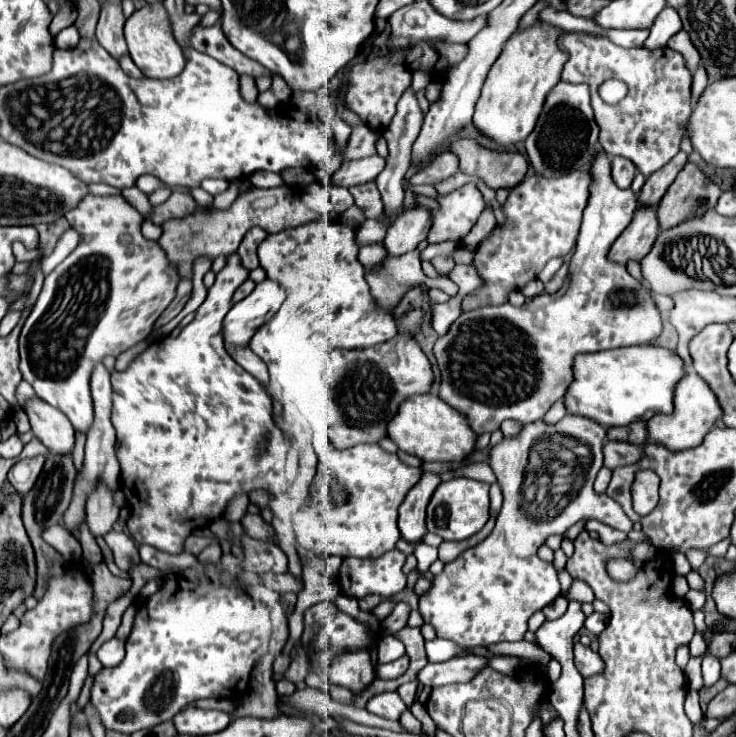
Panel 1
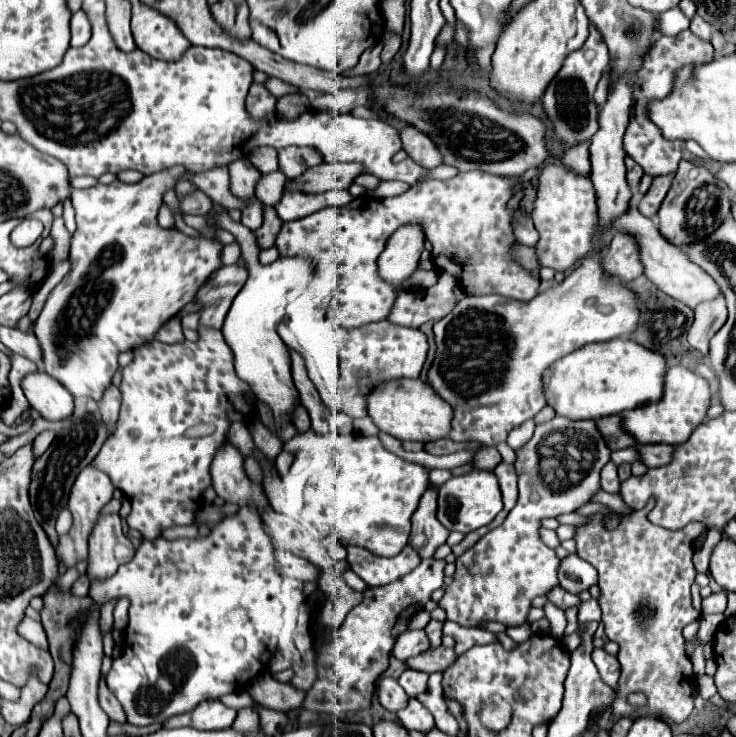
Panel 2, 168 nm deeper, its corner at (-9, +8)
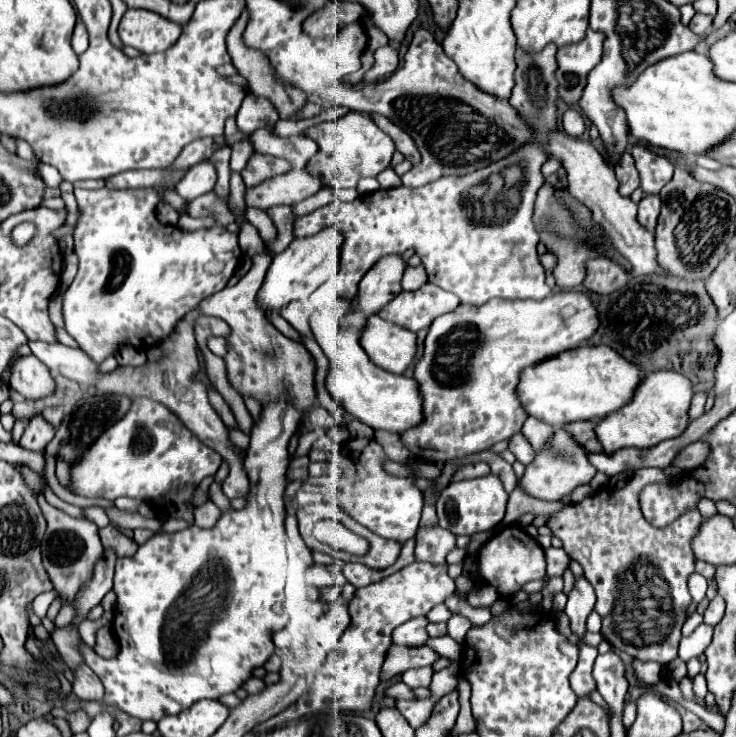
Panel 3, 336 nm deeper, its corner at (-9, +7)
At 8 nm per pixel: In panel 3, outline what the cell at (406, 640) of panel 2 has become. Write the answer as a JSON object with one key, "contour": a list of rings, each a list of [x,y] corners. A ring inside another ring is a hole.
{"contour":[[[424,616],[408,620],[408,624],[402,624],[402,626],[398,626],[398,628],[394,630],[392,642],[394,642],[396,646],[408,646],[408,648],[424,646],[426,640],[428,640],[426,624],[428,624],[428,620],[426,620]]]}

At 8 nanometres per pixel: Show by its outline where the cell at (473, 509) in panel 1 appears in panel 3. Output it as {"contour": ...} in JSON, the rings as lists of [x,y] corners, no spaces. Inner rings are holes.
{"contour":[[[494,474],[482,476],[482,478],[472,478],[472,480],[460,480],[448,484],[438,502],[436,502],[436,512],[438,512],[438,526],[444,530],[450,530],[452,534],[466,534],[472,536],[476,532],[486,532],[494,526],[498,526],[504,518],[508,494]]]}

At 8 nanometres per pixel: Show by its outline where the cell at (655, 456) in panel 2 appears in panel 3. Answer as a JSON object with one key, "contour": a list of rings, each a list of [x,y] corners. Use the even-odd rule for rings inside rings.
{"contour":[[[702,440],[692,442],[676,454],[676,458],[672,460],[672,466],[680,470],[694,470],[706,460],[706,456],[708,456],[708,444],[704,444]]]}

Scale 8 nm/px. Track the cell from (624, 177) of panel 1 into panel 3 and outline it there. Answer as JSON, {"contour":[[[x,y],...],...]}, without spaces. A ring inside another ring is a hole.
{"contour":[[[626,150],[620,158],[620,162],[616,164],[614,168],[616,172],[616,178],[620,182],[620,194],[622,196],[630,196],[638,186],[640,186],[640,176],[636,172],[636,166],[634,166],[634,158],[630,156],[630,152]]]}

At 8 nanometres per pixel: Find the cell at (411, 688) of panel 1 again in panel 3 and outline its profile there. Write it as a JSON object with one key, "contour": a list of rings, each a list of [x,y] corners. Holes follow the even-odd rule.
{"contour":[[[430,666],[426,668],[416,668],[416,670],[406,670],[402,674],[402,682],[410,688],[420,688],[420,686],[428,686],[430,684],[430,676],[434,674],[434,670]]]}

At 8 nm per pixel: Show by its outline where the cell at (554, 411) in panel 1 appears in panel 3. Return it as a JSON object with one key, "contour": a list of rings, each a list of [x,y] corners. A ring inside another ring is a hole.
{"contour":[[[528,418],[522,426],[522,434],[528,438],[528,442],[534,446],[534,450],[540,450],[546,446],[548,438],[552,436],[554,428],[550,428],[548,424],[544,424],[544,420],[536,420],[536,418]]]}

